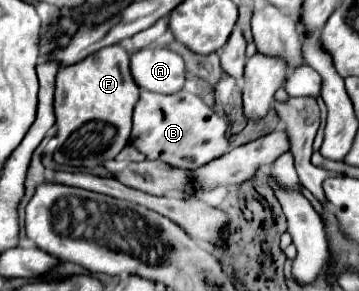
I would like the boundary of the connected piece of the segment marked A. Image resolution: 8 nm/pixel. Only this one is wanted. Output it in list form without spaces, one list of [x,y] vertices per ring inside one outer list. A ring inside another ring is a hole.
[[[141,48],[129,56],[129,68],[141,90],[175,94],[185,84],[183,58],[169,48]]]

